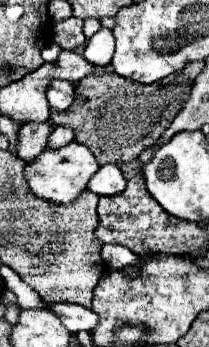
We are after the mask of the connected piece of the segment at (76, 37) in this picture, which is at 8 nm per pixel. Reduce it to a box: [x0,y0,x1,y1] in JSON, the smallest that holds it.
[54,16,86,50]

